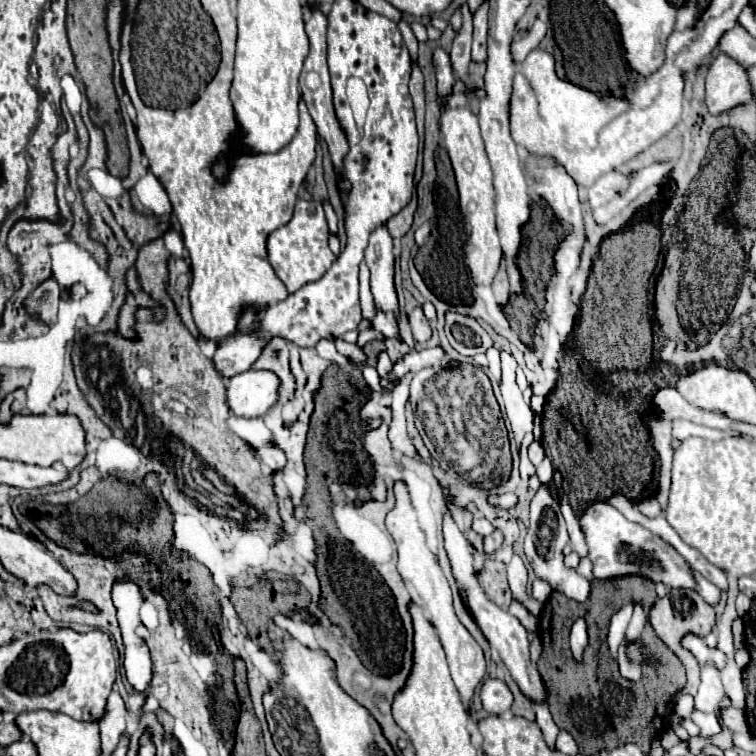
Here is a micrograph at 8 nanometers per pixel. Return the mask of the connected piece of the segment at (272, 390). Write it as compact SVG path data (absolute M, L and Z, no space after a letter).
M247 370L231 378L227 386L227 406L243 418L259 418L277 402L279 380L273 372Z

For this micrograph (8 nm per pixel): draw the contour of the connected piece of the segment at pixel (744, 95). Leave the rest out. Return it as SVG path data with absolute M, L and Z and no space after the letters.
M719 52L709 66L705 82L705 104L709 114L727 114L749 102L753 102L753 88L747 70Z

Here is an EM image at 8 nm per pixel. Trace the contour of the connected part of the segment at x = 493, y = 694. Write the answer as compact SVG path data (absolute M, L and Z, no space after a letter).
M487 678L481 686L481 702L483 710L489 714L503 714L513 704L513 694L503 680Z

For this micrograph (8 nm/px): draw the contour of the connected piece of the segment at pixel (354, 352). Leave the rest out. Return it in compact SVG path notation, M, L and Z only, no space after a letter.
M335 340L335 346L337 346L337 350L343 354L343 356L347 356L351 362L363 362L363 352L361 352L361 348L357 348L355 344L347 344L345 340Z

